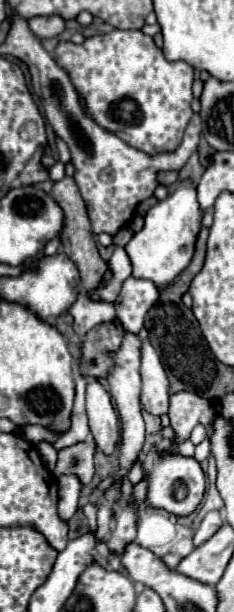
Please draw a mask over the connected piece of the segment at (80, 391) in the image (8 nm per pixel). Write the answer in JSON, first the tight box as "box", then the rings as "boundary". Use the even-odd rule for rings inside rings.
{"box":[53,376,89,450],"boundary":[[[77,376],[75,378],[75,399],[73,406],[73,416],[71,416],[71,430],[67,434],[63,434],[53,448],[55,450],[63,450],[65,446],[73,446],[77,442],[83,442],[89,436],[88,418],[86,414],[86,386],[87,378],[85,376]]]}

